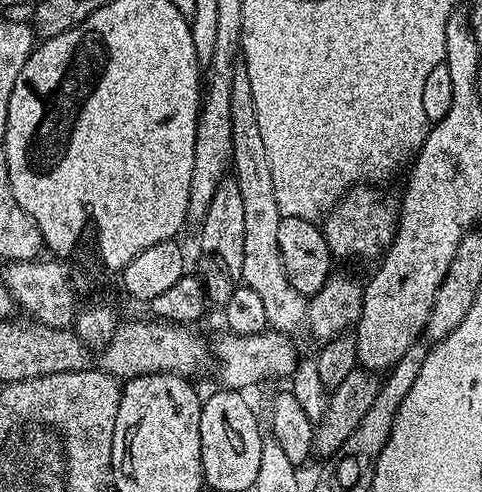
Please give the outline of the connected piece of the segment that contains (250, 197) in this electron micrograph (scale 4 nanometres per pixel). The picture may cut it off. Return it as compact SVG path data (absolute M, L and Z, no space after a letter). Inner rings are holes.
M243 64L232 68L230 80L230 126L234 128L234 148L232 149L231 173L242 192L245 211L244 244L242 247L243 285L254 288L254 292L262 299L269 327L289 336L295 335L295 330L304 330L308 320L308 298L290 284L286 270L282 268L282 252L278 249L278 224L281 212L278 200L274 200L274 176L270 173L270 159L266 153L266 143L262 140L262 131L258 129L258 111L254 109L254 92L250 92L250 76Z

